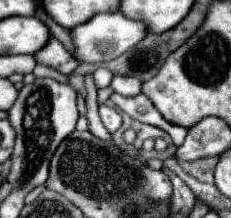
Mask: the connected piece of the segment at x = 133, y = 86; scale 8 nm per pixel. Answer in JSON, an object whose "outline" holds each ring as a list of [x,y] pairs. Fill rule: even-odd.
{"outline":[[[113,76],[111,88],[121,96],[135,96],[141,92],[141,80],[133,76]]]}

